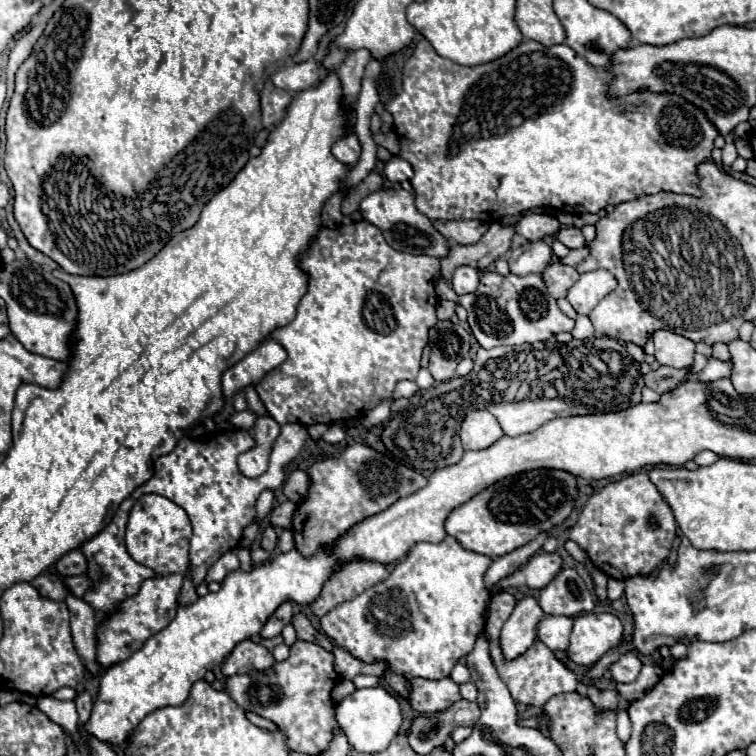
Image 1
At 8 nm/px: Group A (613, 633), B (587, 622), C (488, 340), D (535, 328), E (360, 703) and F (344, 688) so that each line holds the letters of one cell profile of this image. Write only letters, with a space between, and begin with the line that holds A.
A B
C D
E
F

